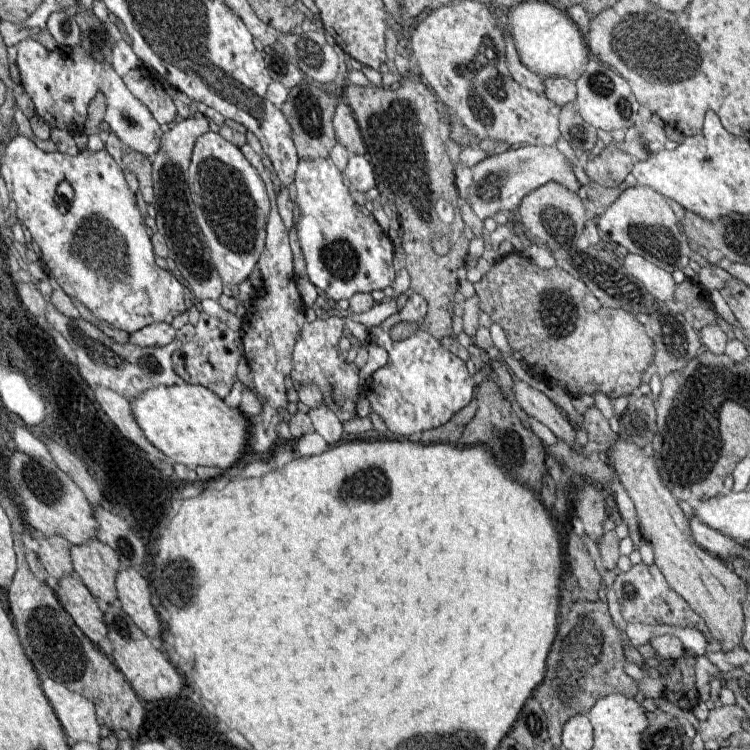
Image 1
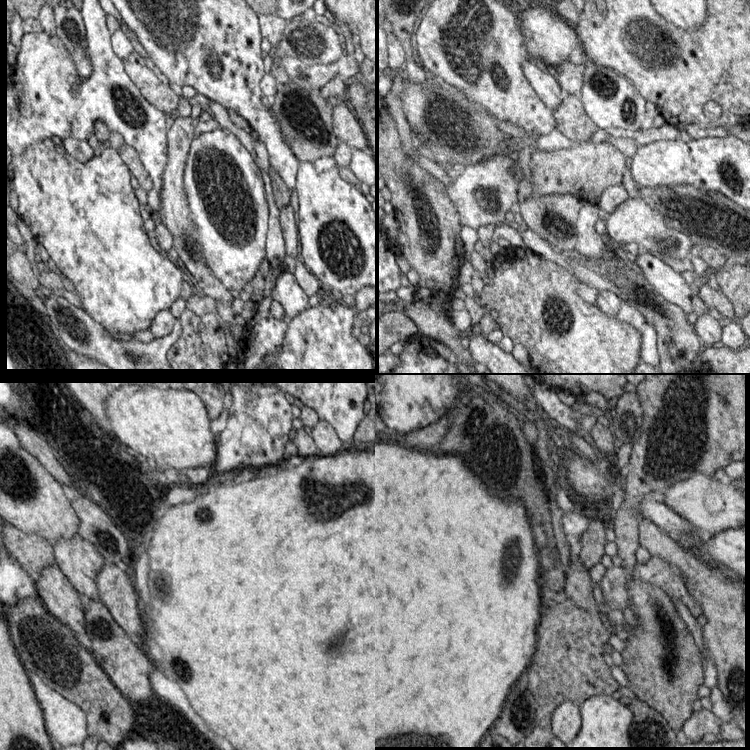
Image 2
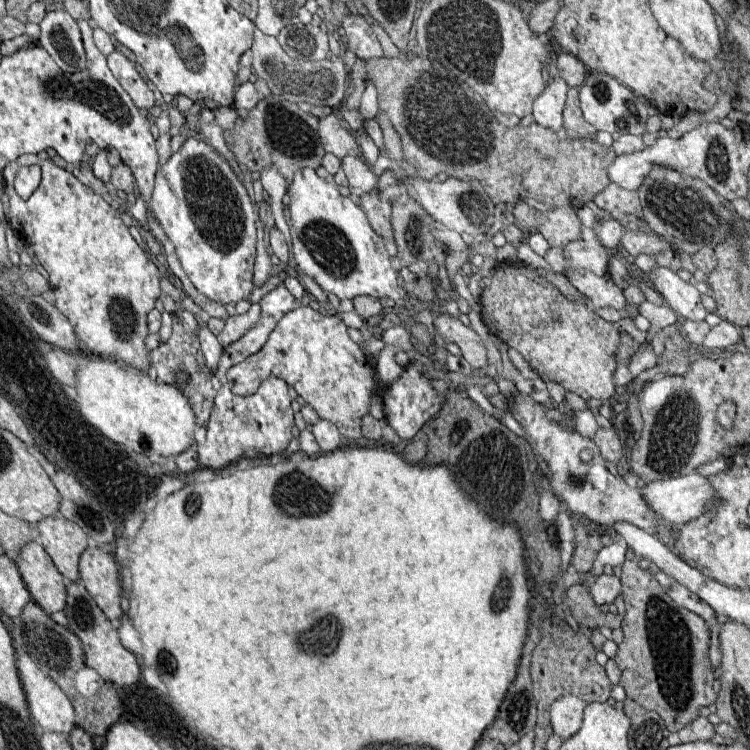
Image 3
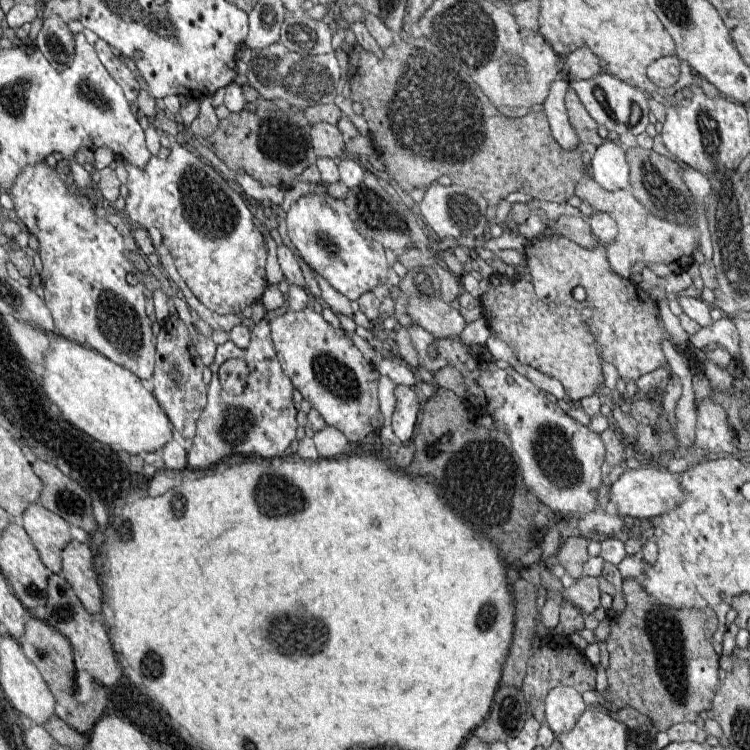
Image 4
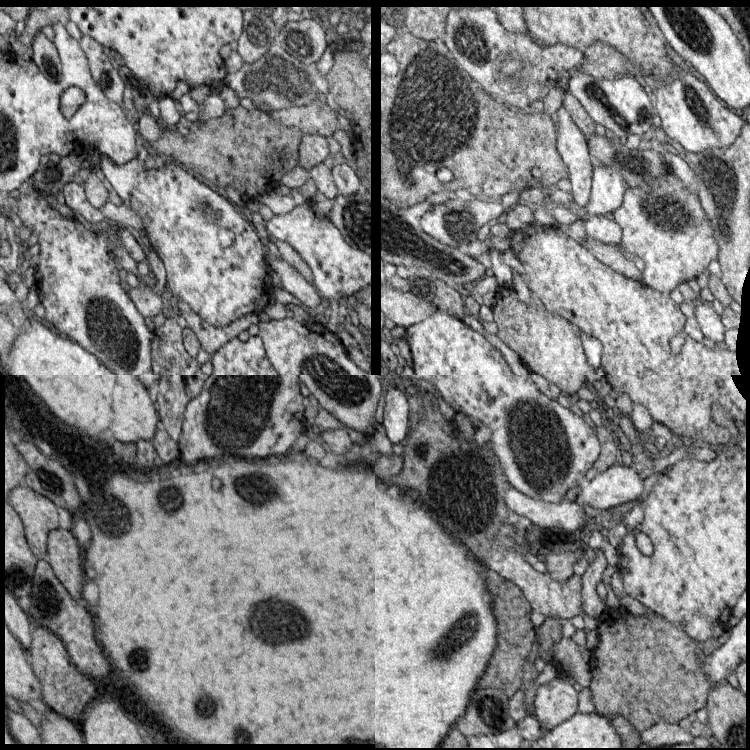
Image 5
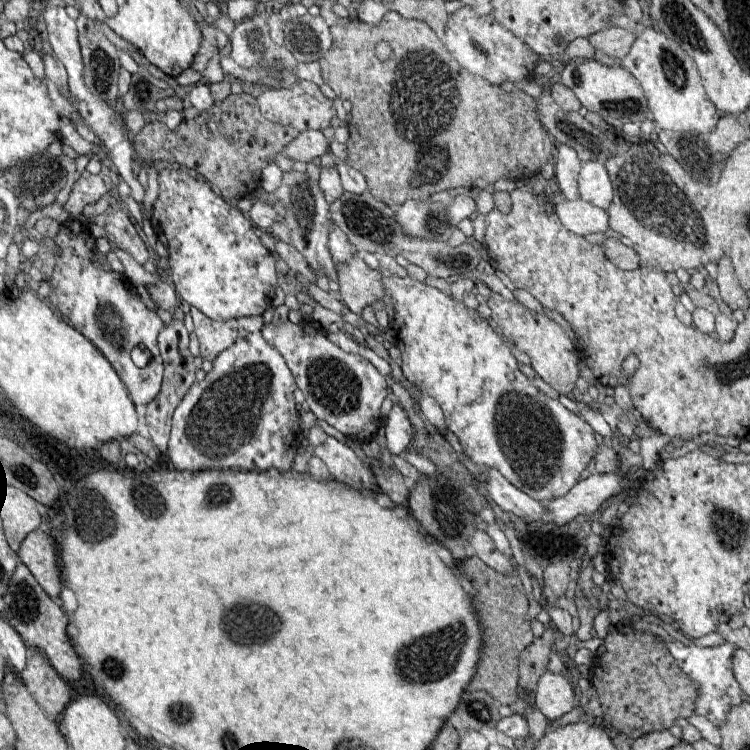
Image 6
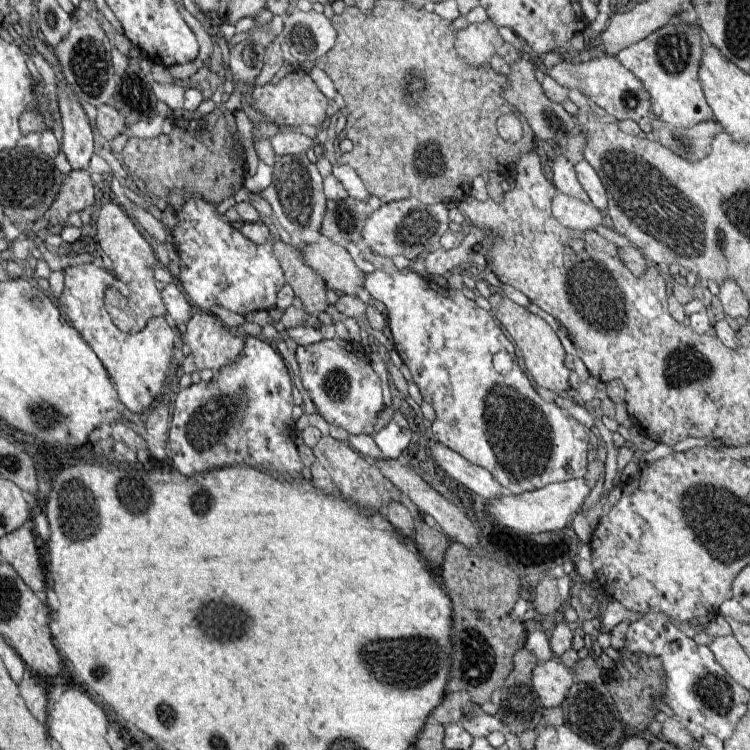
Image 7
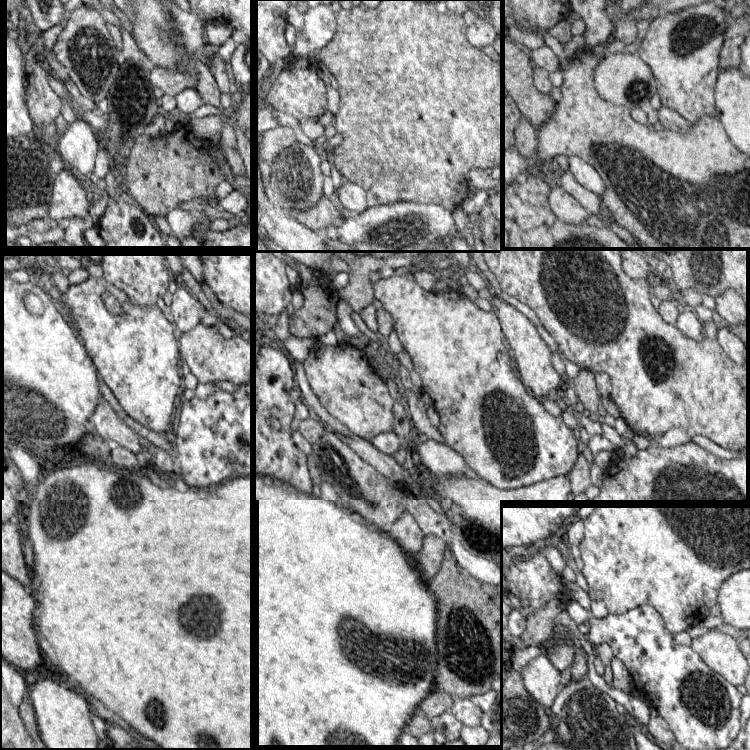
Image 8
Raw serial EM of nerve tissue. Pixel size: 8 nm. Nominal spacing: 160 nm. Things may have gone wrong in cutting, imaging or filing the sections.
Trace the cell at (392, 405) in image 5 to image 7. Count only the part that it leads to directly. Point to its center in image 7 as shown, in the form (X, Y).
(396, 437)

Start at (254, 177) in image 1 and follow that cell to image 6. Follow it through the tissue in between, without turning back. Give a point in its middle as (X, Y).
(216, 263)

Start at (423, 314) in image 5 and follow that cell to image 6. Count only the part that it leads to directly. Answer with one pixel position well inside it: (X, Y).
(360, 284)

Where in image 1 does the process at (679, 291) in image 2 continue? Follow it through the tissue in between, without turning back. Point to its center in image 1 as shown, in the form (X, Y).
(660, 283)

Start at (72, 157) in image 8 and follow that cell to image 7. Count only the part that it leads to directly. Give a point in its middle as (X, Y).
(78, 138)

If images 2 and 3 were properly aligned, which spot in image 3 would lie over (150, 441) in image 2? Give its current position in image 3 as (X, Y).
(151, 433)

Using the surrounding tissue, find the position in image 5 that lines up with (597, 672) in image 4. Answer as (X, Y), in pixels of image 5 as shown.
(592, 670)

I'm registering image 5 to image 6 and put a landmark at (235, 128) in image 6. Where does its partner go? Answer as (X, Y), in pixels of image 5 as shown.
(231, 134)

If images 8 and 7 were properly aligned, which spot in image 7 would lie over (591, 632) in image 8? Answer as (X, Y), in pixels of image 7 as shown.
(588, 625)

